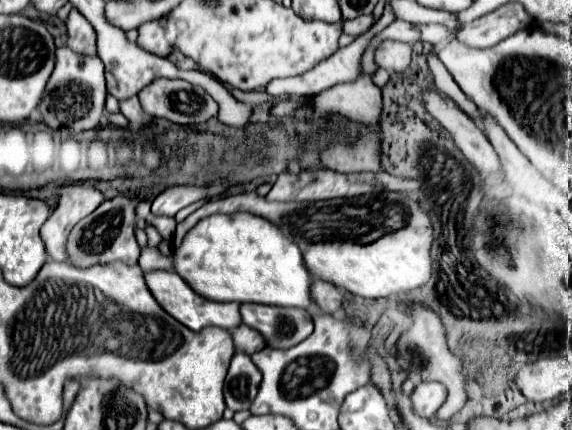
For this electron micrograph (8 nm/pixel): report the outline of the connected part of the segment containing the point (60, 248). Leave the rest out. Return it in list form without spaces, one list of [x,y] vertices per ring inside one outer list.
[[[68,185],[60,189],[58,207],[42,225],[40,235],[52,261],[68,261],[66,243],[72,227],[90,215],[104,201],[102,193],[90,185]]]

